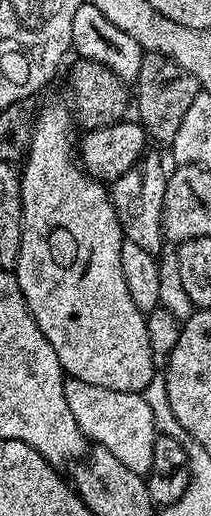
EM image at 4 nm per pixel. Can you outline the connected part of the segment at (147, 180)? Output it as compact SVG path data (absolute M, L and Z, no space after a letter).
M150 152L109 187L110 199L114 205L114 211L118 214L123 239L140 244L144 252L155 256L161 255L164 250L162 209L164 208L164 188L167 177L168 170L165 170L161 160Z

